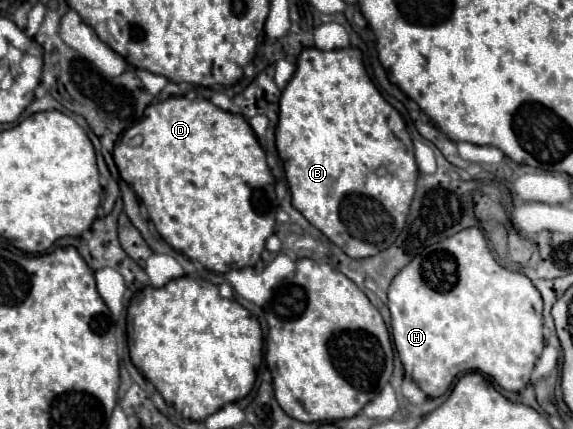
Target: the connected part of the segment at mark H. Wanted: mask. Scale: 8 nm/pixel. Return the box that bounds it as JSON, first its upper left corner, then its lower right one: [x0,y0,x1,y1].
[389,228,543,398]

